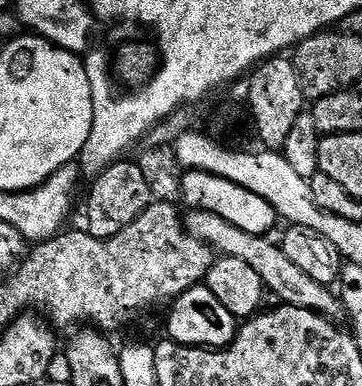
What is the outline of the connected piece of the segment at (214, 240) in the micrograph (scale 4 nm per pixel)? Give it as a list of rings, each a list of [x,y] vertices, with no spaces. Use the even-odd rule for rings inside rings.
[[[196,209],[185,218],[185,229],[200,242],[207,243],[218,255],[244,260],[247,264],[251,264],[251,268],[255,268],[255,272],[259,272],[266,291],[272,297],[274,294],[275,297],[281,298],[277,300],[280,300],[284,305],[314,310],[316,314],[323,314],[334,320],[342,317],[343,307],[340,297],[330,287],[311,280],[311,276],[307,276],[307,272],[295,268],[295,264],[291,264],[291,260],[287,260],[287,256],[276,241],[268,242],[270,240],[268,237],[249,235],[242,228],[237,228],[227,220],[220,219],[211,211]]]

